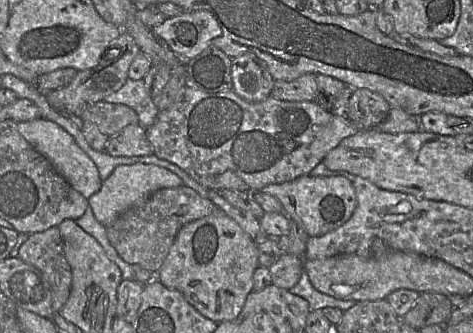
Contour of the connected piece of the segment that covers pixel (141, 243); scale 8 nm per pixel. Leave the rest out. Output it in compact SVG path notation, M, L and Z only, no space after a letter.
M184 185L161 189L153 193L145 203L122 213L106 227L106 233L110 243L125 262L140 265L145 270L157 273L180 230L217 209L209 198L201 197L195 190Z

